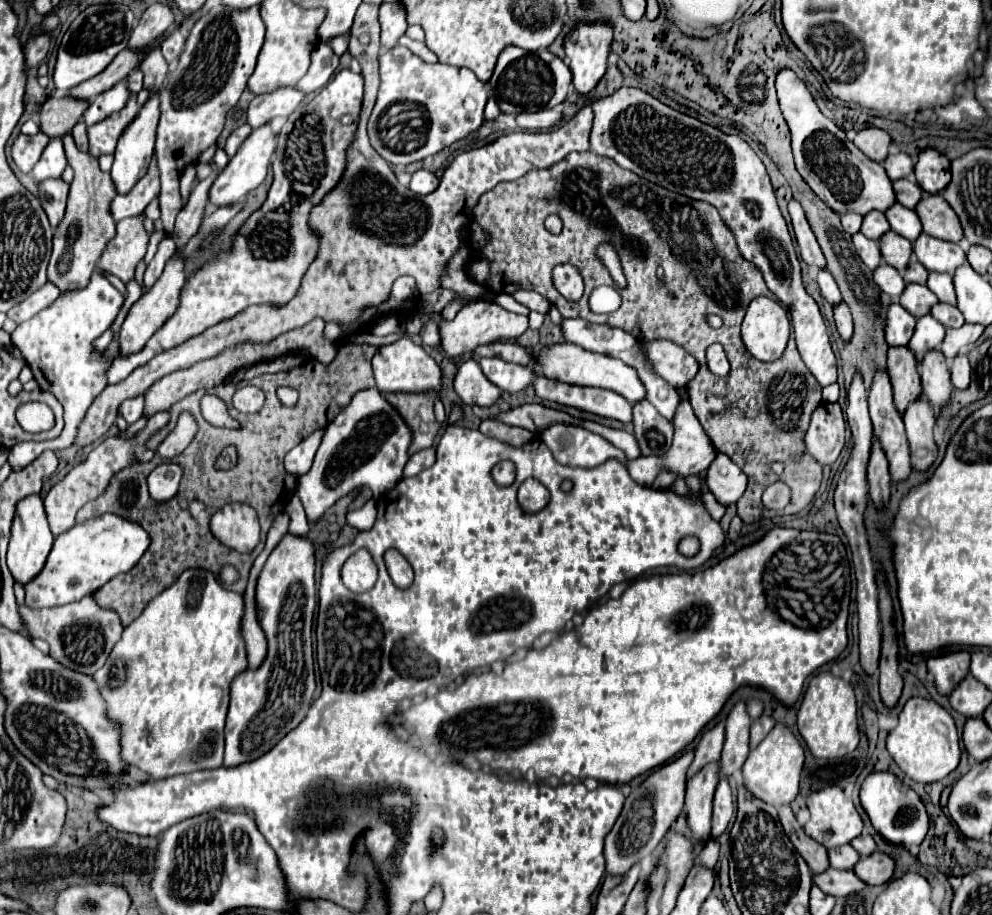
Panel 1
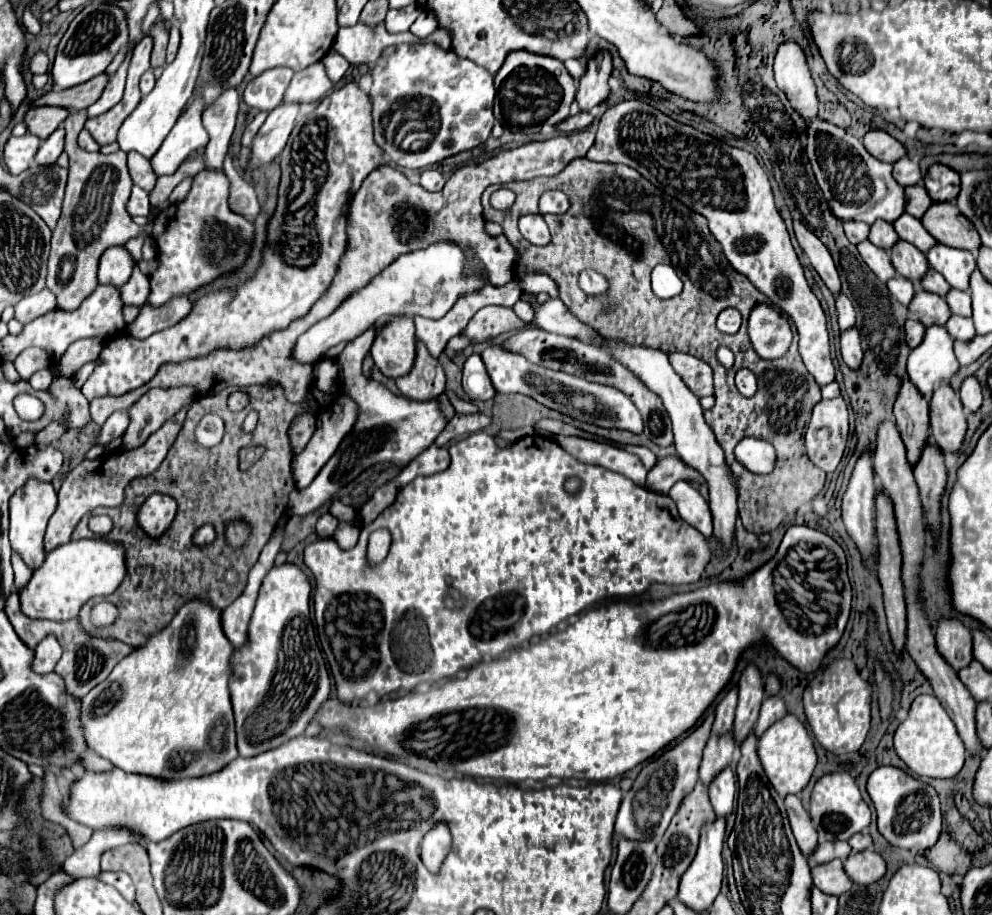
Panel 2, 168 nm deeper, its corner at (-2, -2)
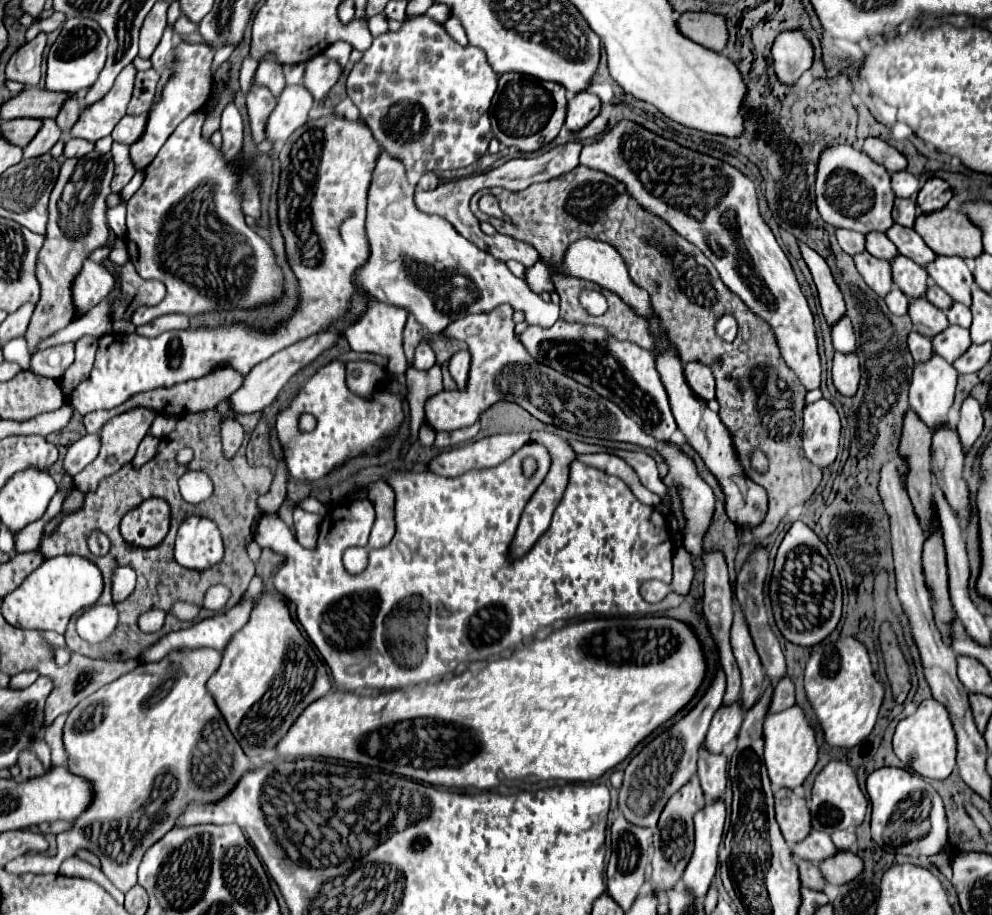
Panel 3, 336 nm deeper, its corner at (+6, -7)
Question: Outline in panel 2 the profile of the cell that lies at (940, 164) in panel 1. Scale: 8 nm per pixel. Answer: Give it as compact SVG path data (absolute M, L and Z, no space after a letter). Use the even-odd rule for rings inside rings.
M933 164L923 176L923 186L933 202L953 200L959 194L959 174L943 164Z

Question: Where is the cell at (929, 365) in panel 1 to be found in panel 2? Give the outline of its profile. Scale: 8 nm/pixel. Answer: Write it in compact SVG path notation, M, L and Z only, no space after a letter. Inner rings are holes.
M949 384L933 390L929 402L931 436L943 450L957 450L963 442L967 420L957 392Z

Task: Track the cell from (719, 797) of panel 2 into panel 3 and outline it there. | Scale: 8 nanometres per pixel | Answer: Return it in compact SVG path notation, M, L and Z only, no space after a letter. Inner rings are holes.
M705 743L699 747L697 775L707 799L719 799L727 783L727 759L725 755L713 755Z

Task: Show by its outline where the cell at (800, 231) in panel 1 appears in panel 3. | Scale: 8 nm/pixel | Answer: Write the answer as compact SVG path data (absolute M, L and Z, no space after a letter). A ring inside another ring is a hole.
M799 243L801 255L813 275L813 281L817 285L819 291L819 303L821 303L821 311L829 323L829 327L833 327L843 315L845 315L845 301L843 295L825 263L825 259L821 259L821 255L817 255L811 247L805 247L805 243Z

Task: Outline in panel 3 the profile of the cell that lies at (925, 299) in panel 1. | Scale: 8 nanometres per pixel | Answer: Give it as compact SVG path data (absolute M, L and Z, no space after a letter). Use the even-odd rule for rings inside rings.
M925 297L913 299L909 303L909 317L913 321L915 331L925 337L935 337L937 333L949 327L947 315L941 309L937 309L933 303L929 303Z

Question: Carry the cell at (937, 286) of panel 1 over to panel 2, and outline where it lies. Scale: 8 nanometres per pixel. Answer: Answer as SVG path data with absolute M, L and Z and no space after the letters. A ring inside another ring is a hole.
M951 288L945 298L947 298L947 304L949 304L953 314L971 316L971 298L969 298L969 292L961 292L961 290Z

